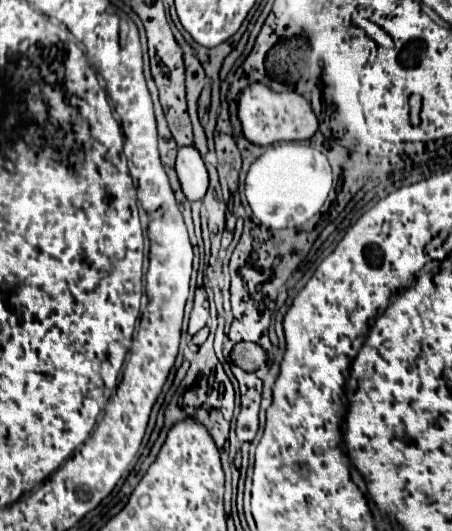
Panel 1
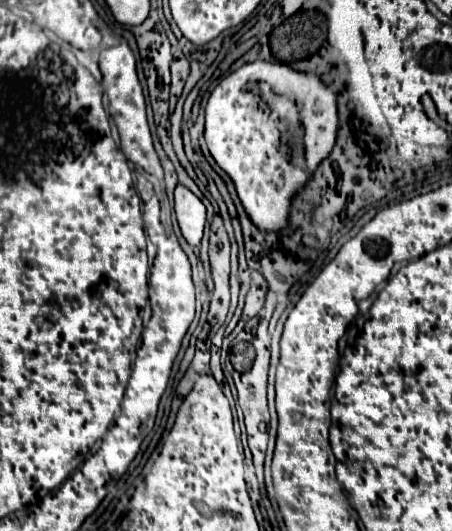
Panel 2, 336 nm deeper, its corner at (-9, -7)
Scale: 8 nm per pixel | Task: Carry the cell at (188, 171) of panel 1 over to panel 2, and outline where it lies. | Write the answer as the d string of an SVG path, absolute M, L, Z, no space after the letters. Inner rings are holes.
M182 183L176 185L174 191L174 211L176 219L180 223L184 239L196 247L202 239L204 225L206 225L206 207L204 203Z

